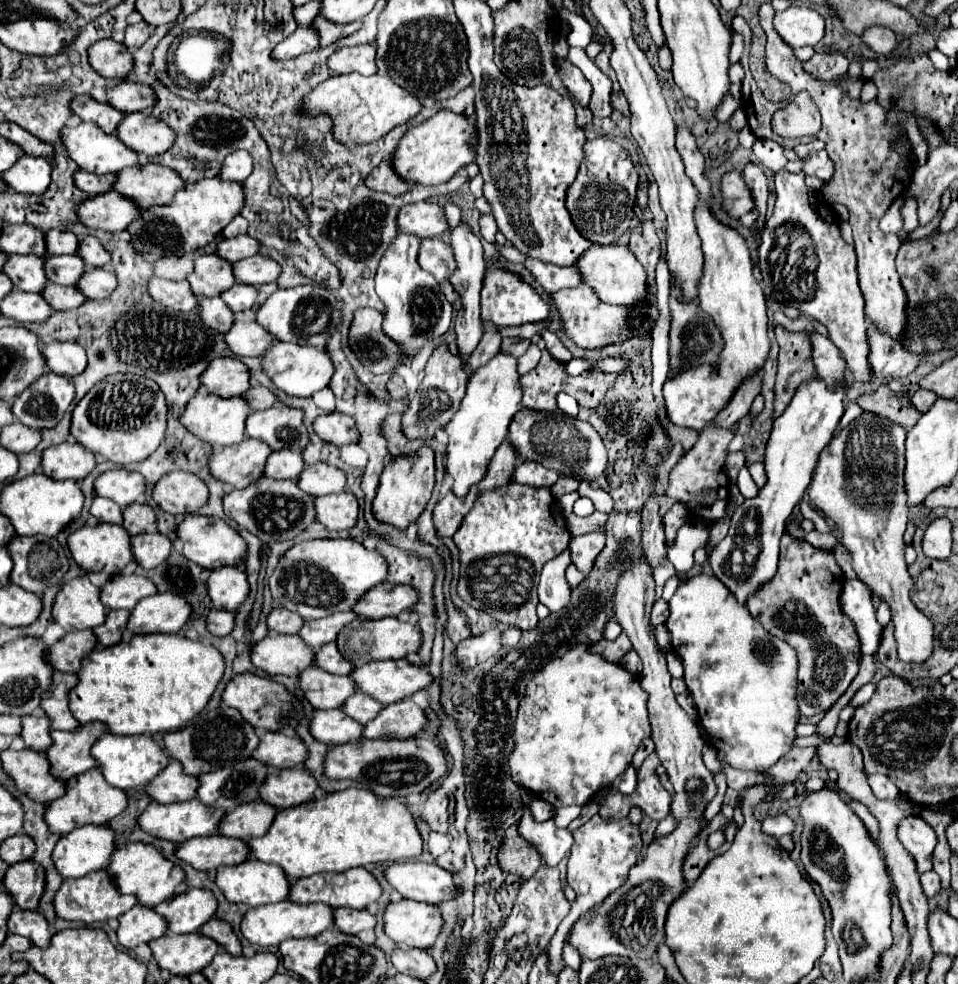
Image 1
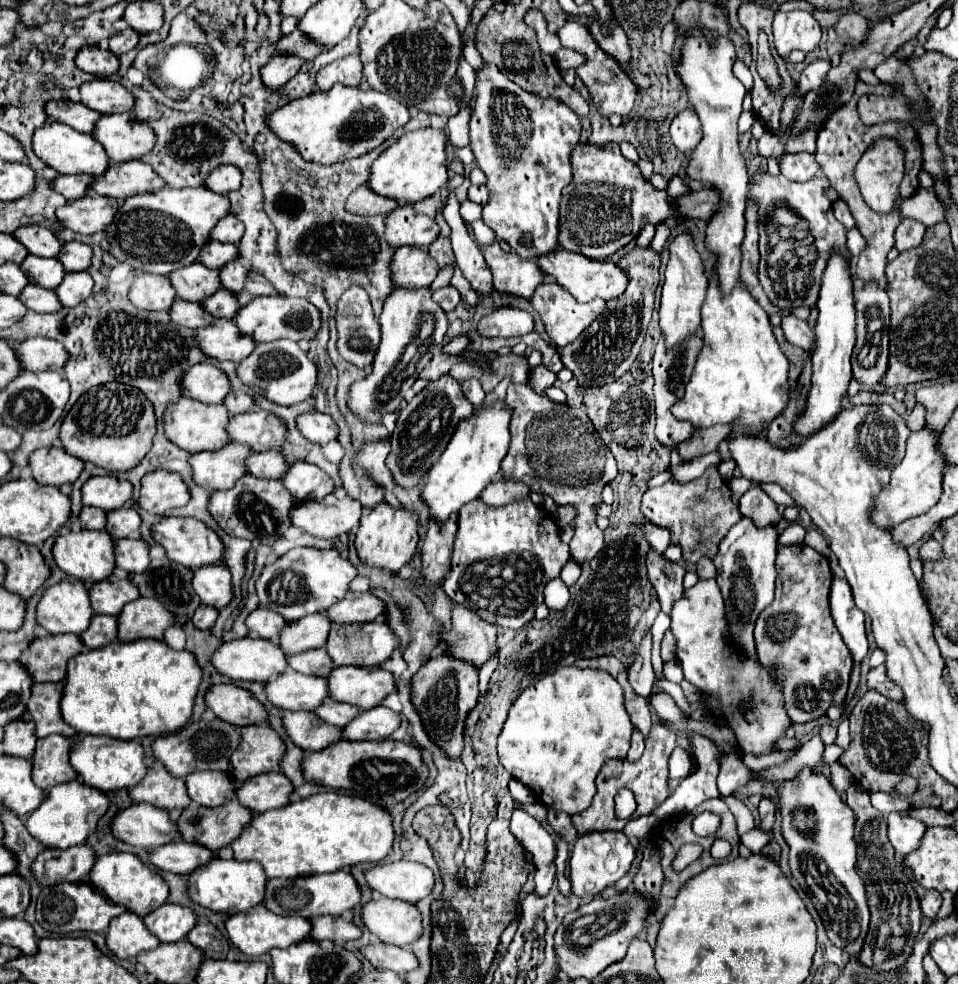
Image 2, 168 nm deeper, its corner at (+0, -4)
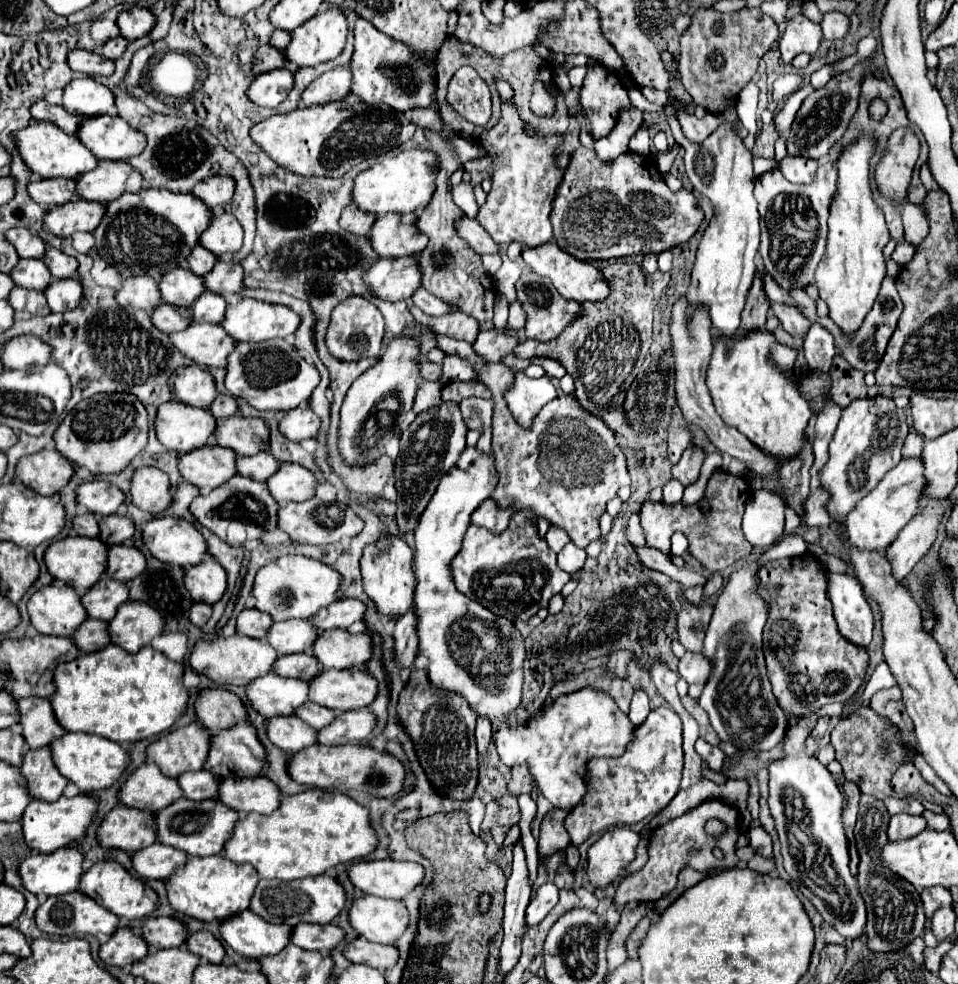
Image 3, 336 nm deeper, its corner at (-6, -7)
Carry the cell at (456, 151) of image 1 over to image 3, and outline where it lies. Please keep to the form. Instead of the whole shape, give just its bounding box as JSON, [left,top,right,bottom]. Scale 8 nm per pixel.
[354,148,436,214]

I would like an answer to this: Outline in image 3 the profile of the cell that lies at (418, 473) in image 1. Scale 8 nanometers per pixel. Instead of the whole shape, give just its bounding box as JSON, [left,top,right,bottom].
[360,534,418,616]

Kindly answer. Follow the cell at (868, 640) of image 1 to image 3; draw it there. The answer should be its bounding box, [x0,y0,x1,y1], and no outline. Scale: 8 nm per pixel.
[828,574,874,648]

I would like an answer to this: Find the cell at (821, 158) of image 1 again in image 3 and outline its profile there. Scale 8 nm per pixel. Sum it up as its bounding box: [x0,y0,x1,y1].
[780,156,818,184]

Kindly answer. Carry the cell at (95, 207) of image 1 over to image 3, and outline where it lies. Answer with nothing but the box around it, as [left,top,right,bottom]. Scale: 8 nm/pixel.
[44,198,106,238]

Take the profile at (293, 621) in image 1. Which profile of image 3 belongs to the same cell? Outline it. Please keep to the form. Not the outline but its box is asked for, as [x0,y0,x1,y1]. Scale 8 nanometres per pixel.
[236,610,274,638]

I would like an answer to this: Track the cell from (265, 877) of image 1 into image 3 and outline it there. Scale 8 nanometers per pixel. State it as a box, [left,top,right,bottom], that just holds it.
[168,856,260,920]

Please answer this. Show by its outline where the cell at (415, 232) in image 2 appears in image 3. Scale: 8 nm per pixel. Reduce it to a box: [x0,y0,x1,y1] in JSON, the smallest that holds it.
[370,214,428,258]

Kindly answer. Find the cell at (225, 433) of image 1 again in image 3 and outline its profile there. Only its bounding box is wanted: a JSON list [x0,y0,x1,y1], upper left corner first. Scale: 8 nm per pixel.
[154,400,216,454]

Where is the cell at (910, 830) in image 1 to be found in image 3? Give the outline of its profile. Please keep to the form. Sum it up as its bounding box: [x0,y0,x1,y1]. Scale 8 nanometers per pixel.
[888,814,926,842]

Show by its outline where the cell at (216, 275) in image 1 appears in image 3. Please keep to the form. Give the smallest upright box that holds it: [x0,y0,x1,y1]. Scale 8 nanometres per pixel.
[160,268,206,308]

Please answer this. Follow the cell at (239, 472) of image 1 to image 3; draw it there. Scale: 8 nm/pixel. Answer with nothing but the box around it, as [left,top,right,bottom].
[178,444,236,492]

